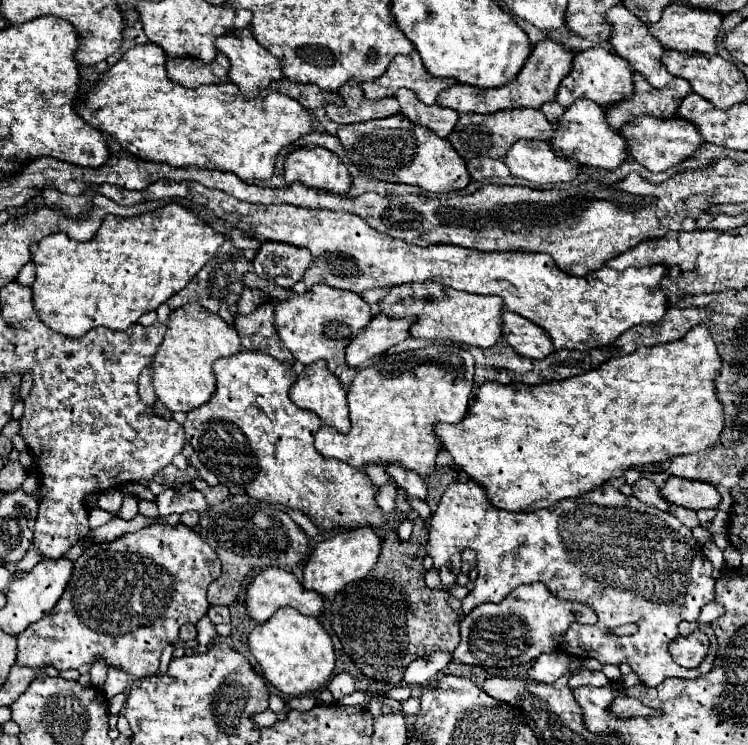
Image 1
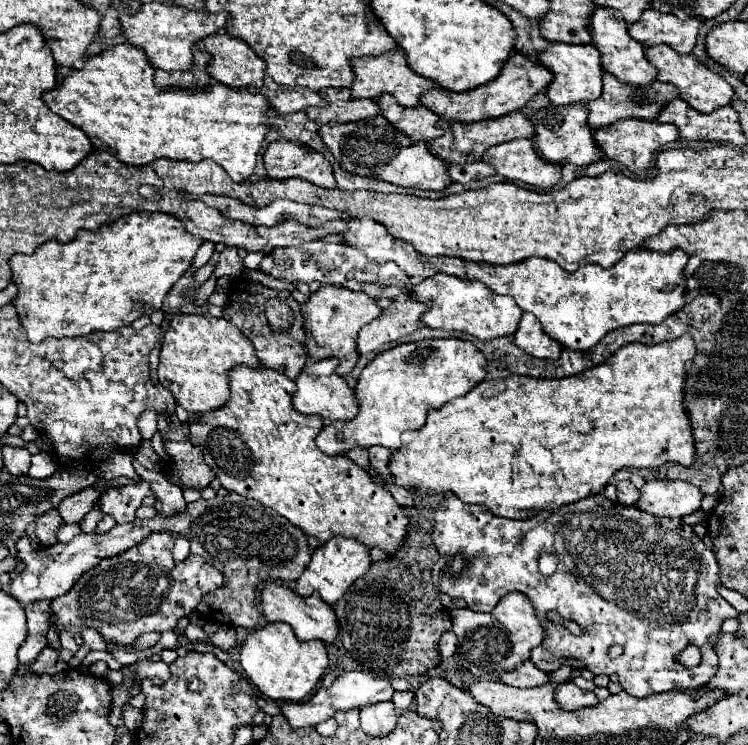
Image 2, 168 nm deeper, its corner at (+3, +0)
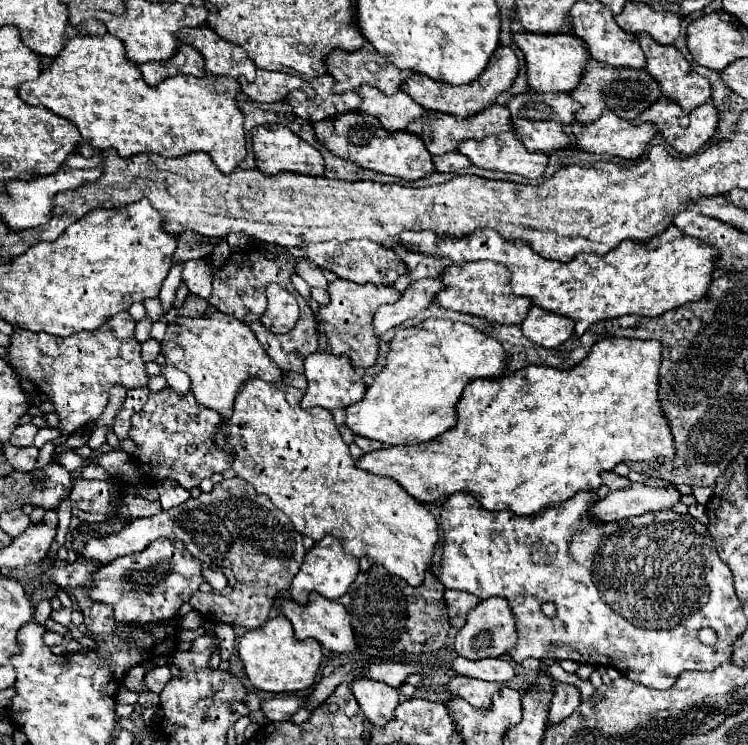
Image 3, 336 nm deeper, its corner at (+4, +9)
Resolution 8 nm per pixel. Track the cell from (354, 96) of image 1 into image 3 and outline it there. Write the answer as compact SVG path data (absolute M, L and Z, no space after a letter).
M320 75L310 81L314 89L314 97L308 97L302 91L292 91L286 101L292 105L294 115L306 119L306 121L322 121L330 119L348 111L358 111L360 107L360 95L356 91L344 91L344 93L334 93L332 85L334 79L330 75Z

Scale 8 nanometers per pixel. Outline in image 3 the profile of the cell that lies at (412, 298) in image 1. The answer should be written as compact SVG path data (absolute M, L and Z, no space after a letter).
M492 261L458 263L446 269L440 279L446 287L436 295L436 301L444 309L470 313L502 325L520 325L532 307L530 297L514 295L514 291L510 289L510 271L500 263L492 263Z

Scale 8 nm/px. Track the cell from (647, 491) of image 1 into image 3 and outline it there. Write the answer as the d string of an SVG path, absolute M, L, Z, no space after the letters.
M602 471L600 477L602 477L604 485L606 485L610 491L616 491L616 489L620 489L620 487L628 487L628 483L630 483L626 477L620 477L620 475L612 473L612 471L606 471L606 473Z

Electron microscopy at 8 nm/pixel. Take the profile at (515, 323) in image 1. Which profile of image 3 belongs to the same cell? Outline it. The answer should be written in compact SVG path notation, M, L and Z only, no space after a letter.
M534 305L520 329L536 345L556 349L574 333L574 321L556 313L548 313Z

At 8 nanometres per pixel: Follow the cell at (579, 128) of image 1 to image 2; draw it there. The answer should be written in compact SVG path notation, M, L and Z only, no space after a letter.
M569 104L569 106L547 106L529 116L535 126L533 148L553 164L575 164L587 166L601 160L601 148L593 138L593 130L587 124L587 104Z

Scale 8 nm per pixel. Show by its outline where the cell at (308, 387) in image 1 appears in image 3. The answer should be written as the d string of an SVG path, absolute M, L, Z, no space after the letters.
M316 351L304 359L304 375L308 379L308 389L302 399L302 407L324 407L328 411L344 409L356 401L360 401L366 393L366 383L362 379L362 373L352 367L348 357L332 355L330 351Z

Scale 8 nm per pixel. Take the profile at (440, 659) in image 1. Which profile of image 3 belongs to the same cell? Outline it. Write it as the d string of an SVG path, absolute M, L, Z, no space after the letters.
M452 589L444 591L444 601L448 607L450 625L456 629L460 629L466 623L468 611L480 603L480 599L476 595L466 593L466 591L452 591Z

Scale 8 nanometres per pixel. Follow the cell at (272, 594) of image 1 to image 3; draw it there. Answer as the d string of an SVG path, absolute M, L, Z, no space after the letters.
M312 595L312 603L298 605L292 599L282 603L282 613L294 623L294 635L296 639L316 639L322 647L334 651L334 653L352 653L356 651L356 639L354 639L354 627L350 621L348 611L338 601L328 601L322 595Z

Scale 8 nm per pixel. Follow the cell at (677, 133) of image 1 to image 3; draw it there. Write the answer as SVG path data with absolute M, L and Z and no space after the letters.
M606 111L606 115L600 115L598 121L594 123L568 123L564 127L566 135L574 135L574 149L578 151L586 151L586 153L606 153L606 155L614 155L620 159L630 159L636 161L644 155L646 145L652 141L652 137L656 135L656 129L652 127L652 123L644 123L640 127L636 127L630 121L624 121L616 115L612 115L610 111Z

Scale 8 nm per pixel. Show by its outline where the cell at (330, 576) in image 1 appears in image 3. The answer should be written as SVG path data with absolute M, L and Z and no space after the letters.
M326 535L320 543L316 543L308 553L306 553L306 559L298 571L298 575L292 579L292 585L290 585L290 599L300 603L300 605L306 605L308 603L308 595L314 591L314 593L320 593L322 597L326 599L340 599L350 583L356 579L358 575L358 559L352 557L352 555L346 555L342 551L342 543L330 535Z

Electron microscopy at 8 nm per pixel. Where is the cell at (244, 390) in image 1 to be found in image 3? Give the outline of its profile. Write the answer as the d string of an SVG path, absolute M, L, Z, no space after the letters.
M250 379L234 403L232 419L224 419L216 433L216 445L234 453L234 465L238 477L254 485L258 493L270 497L276 509L292 521L294 529L312 537L316 543L324 535L332 535L342 541L342 549L354 557L368 557L370 563L382 565L388 573L404 579L408 585L418 587L424 581L424 573L432 567L436 551L438 523L436 517L416 499L412 499L394 479L366 473L354 465L348 445L342 441L334 417L328 409L302 409L300 399L304 393L294 387L272 387L266 381Z

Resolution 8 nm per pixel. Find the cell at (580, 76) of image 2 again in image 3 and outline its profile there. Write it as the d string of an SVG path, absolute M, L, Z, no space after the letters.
M522 31L522 33L512 33L512 41L524 53L524 59L526 59L526 79L528 79L528 85L534 91L540 91L540 93L546 93L546 91L570 93L576 87L576 83L580 83L588 57L584 55L584 45L574 35L560 35L560 33L558 35L536 35L536 33Z

